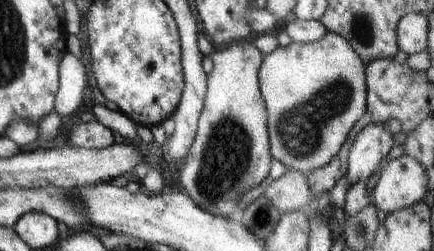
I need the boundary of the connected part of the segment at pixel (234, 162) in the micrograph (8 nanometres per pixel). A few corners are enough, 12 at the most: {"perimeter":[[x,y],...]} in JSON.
{"perimeter":[[252,41],[213,70],[179,178],[196,206],[238,218],[273,157]]}

